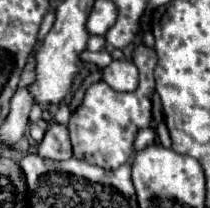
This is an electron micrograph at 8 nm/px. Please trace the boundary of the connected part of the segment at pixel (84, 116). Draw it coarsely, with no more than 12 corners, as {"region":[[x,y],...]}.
{"region":[[139,44],[135,92],[93,84],[69,120],[73,156],[105,170],[149,126],[157,54]]}

